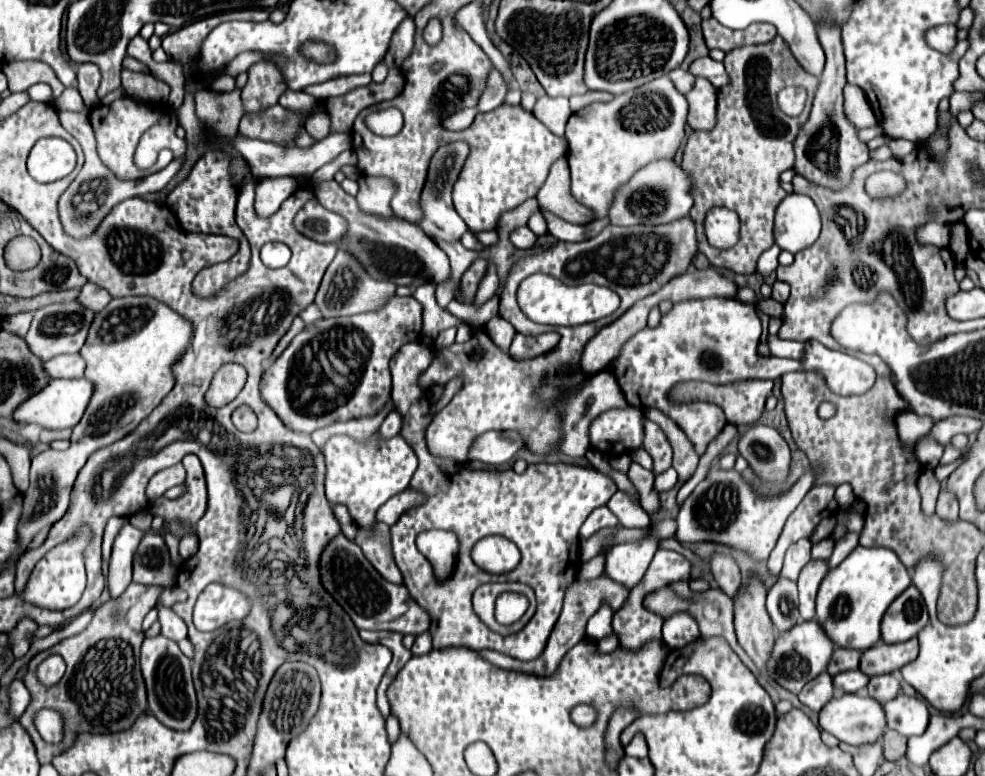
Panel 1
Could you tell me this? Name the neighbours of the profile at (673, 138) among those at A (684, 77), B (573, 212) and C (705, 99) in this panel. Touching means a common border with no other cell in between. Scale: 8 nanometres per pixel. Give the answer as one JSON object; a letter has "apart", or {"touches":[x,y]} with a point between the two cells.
{"A":{"touches":[675,86]},"B":{"touches":[572,192]},"C":{"touches":[688,108]}}

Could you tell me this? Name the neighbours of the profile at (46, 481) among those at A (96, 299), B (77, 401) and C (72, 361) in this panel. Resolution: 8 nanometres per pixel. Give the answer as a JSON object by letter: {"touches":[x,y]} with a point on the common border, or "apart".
{"A":{"touches":[104,306]},"B":{"touches":[91,393]},"C":{"touches":[84,363]}}

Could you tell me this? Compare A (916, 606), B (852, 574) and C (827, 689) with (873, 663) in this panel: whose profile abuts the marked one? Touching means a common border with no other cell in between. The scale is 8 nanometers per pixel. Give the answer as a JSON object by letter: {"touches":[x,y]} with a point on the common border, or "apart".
{"A":{"touches":[897,642]},"B":{"touches":[871,646]},"C":"apart"}

